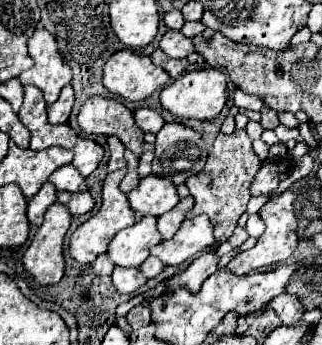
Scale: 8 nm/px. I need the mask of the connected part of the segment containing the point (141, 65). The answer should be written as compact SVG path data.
M124 49L116 51L104 65L104 87L128 101L142 101L168 83L170 75L154 67L148 55Z

